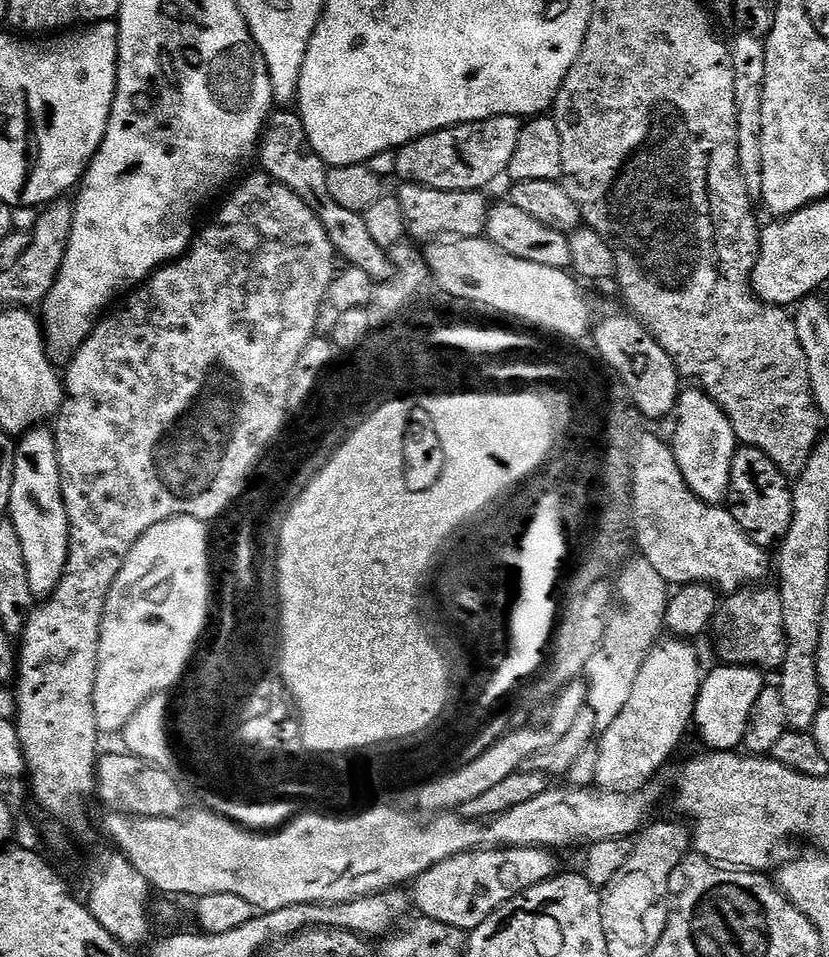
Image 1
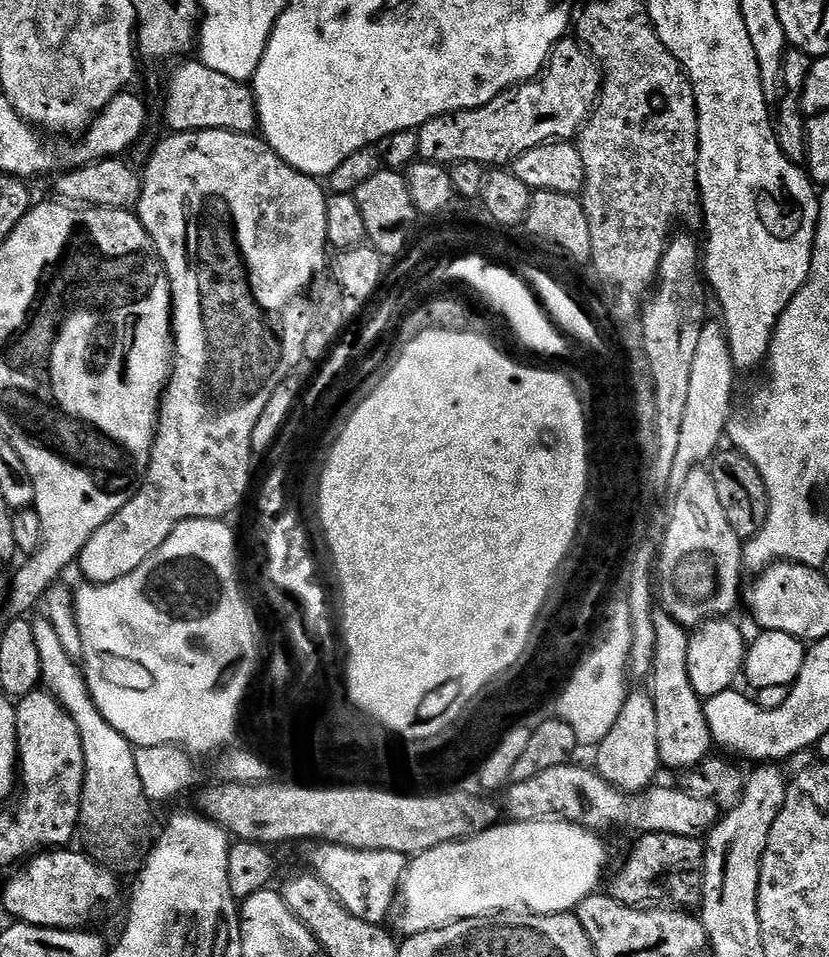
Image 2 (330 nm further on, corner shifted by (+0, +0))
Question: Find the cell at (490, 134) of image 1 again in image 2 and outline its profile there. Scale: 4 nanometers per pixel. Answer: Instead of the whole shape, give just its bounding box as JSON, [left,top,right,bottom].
[418,38,602,166]

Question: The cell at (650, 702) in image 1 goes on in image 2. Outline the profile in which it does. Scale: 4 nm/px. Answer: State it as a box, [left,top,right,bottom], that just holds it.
[395,820,604,938]

